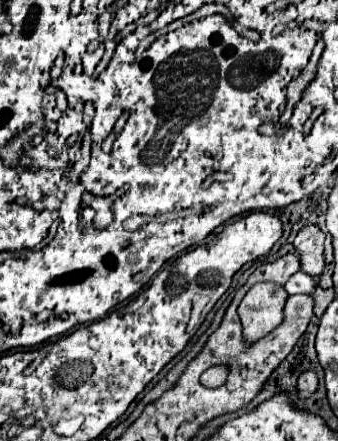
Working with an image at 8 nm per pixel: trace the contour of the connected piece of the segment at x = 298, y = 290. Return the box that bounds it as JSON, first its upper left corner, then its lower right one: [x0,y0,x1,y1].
[285,272,315,294]

